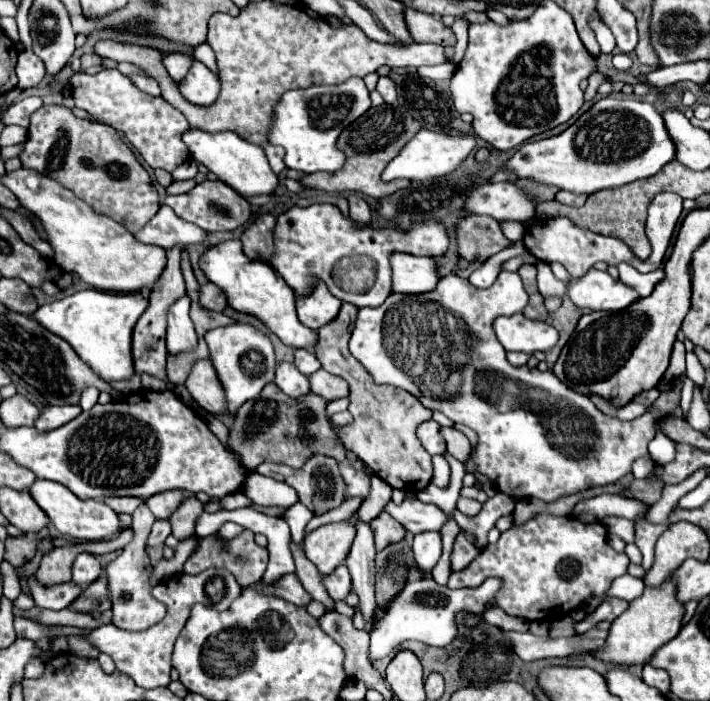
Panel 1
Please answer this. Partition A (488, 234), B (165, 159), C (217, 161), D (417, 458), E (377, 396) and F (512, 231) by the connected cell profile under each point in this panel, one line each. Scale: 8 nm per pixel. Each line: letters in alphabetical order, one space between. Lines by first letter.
A
B
C
D E
F

